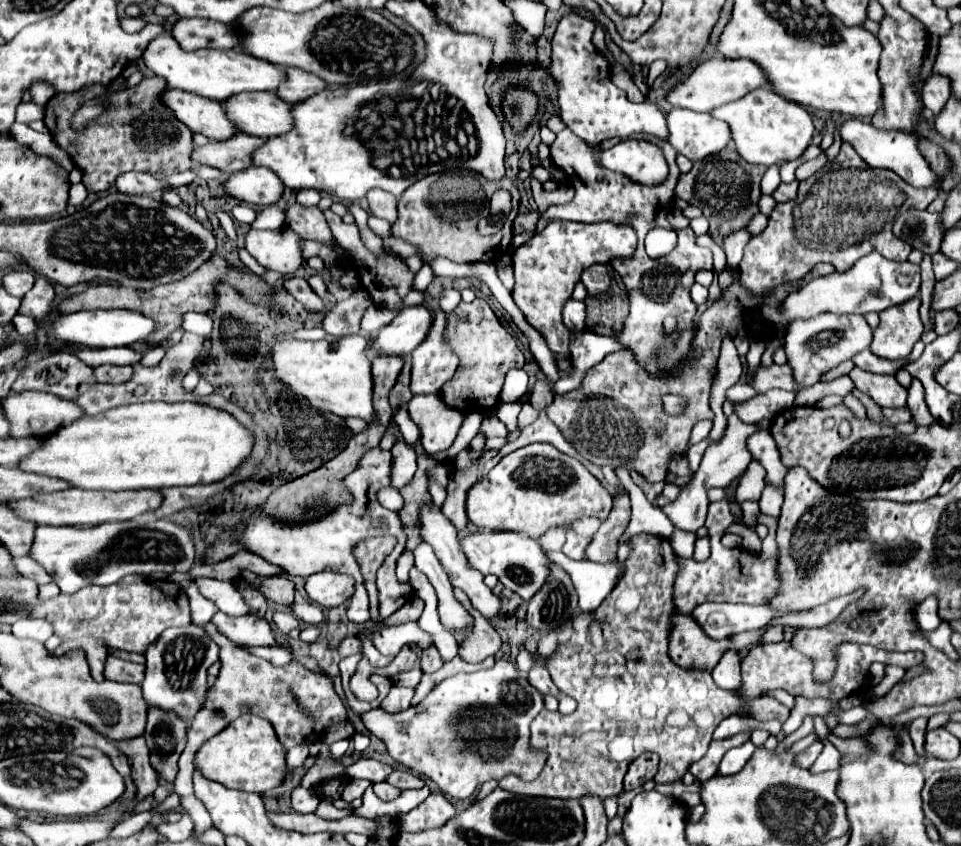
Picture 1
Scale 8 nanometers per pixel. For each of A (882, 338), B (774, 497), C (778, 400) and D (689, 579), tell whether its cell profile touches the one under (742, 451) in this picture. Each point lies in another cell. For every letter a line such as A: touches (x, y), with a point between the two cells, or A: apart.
A: apart
B: apart
C: touches (742, 420)
D: touches (706, 513)

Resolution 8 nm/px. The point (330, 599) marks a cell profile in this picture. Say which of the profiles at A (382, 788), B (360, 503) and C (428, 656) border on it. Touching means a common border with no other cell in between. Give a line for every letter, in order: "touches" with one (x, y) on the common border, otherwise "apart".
A: apart
B: touches (339, 572)
C: apart

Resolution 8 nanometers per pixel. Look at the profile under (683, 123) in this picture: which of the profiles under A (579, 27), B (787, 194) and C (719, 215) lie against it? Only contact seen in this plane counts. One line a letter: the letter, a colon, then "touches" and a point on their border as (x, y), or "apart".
A: touches (667, 128)
B: apart
C: touches (703, 159)

